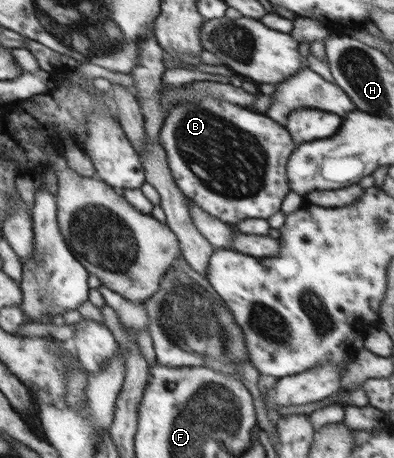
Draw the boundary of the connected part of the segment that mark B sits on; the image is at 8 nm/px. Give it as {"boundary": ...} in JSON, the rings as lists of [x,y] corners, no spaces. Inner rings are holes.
{"boundary":[[[210,97],[194,103],[176,103],[170,107],[162,125],[159,142],[167,156],[173,179],[184,196],[191,198],[204,212],[220,218],[222,222],[236,224],[246,218],[267,220],[281,211],[282,202],[290,187],[287,181],[287,162],[296,143],[290,133],[278,122],[265,114],[256,114],[250,108]]]}

